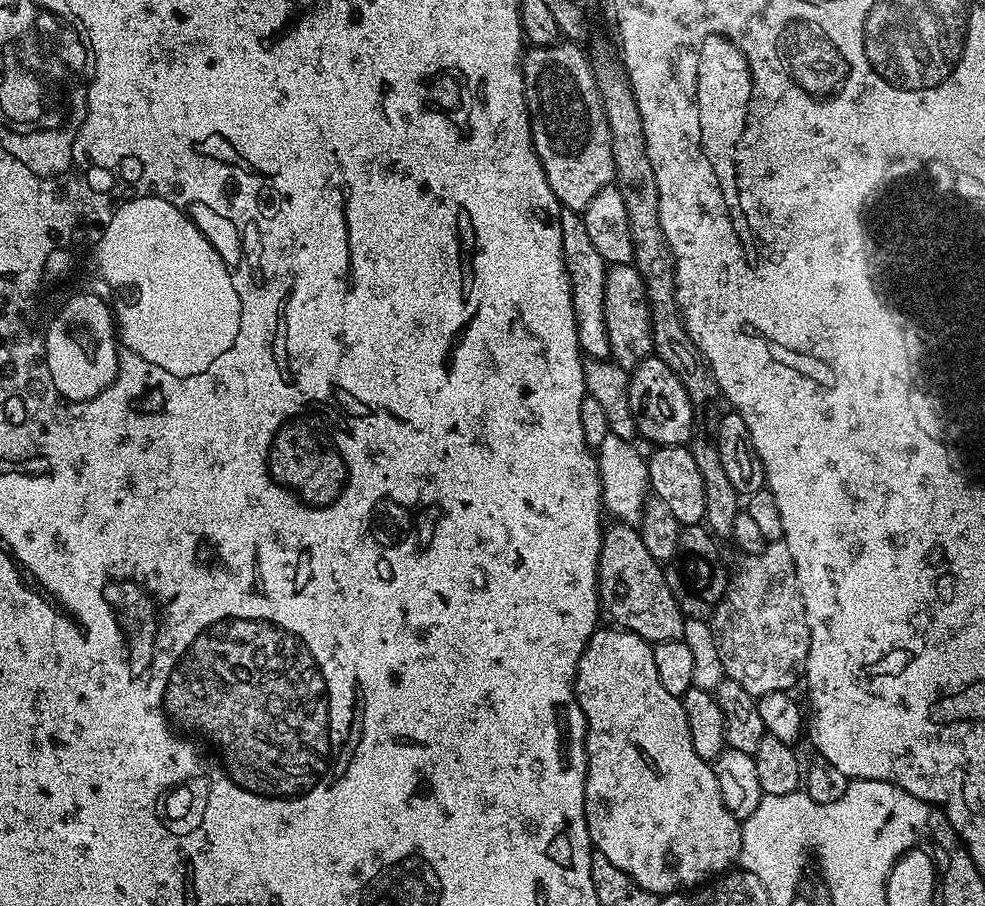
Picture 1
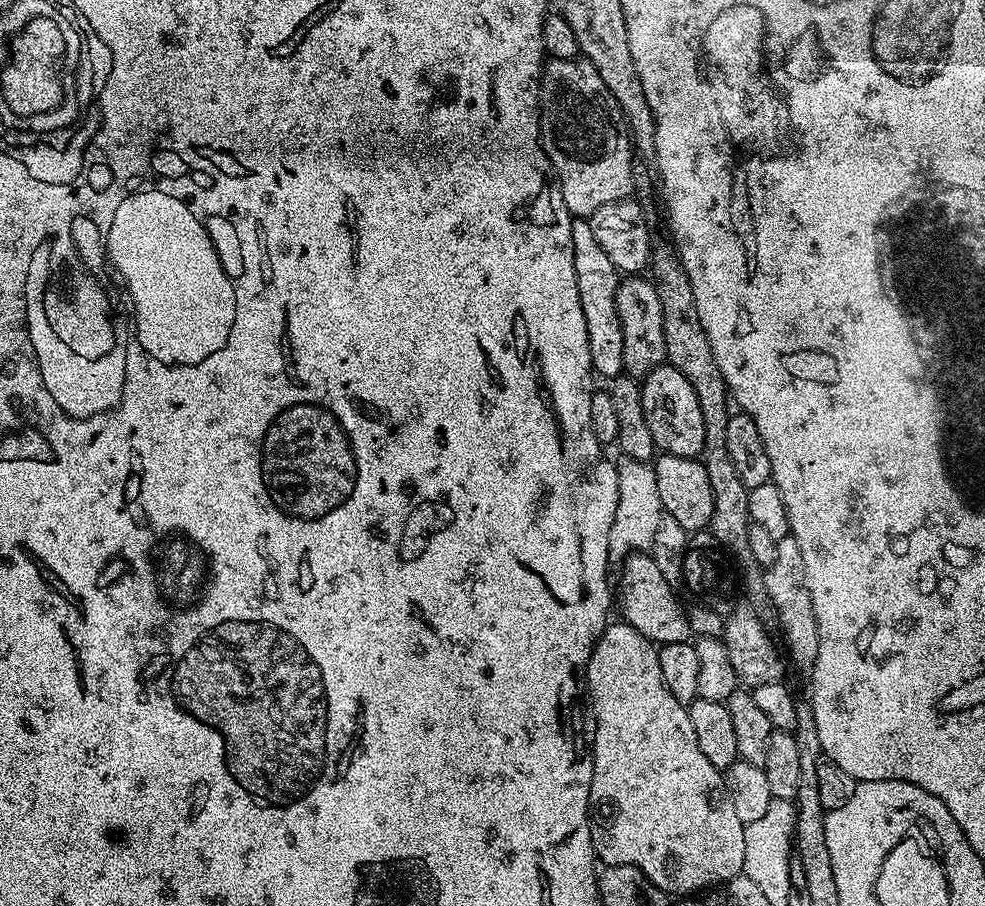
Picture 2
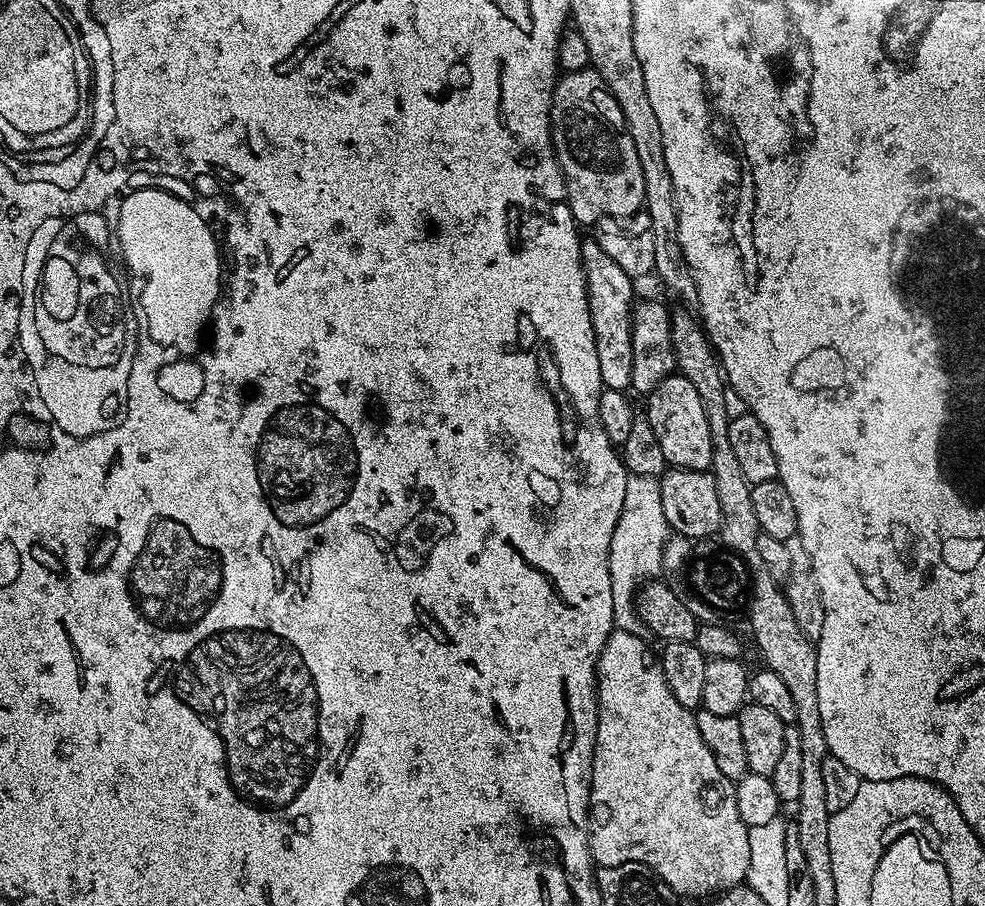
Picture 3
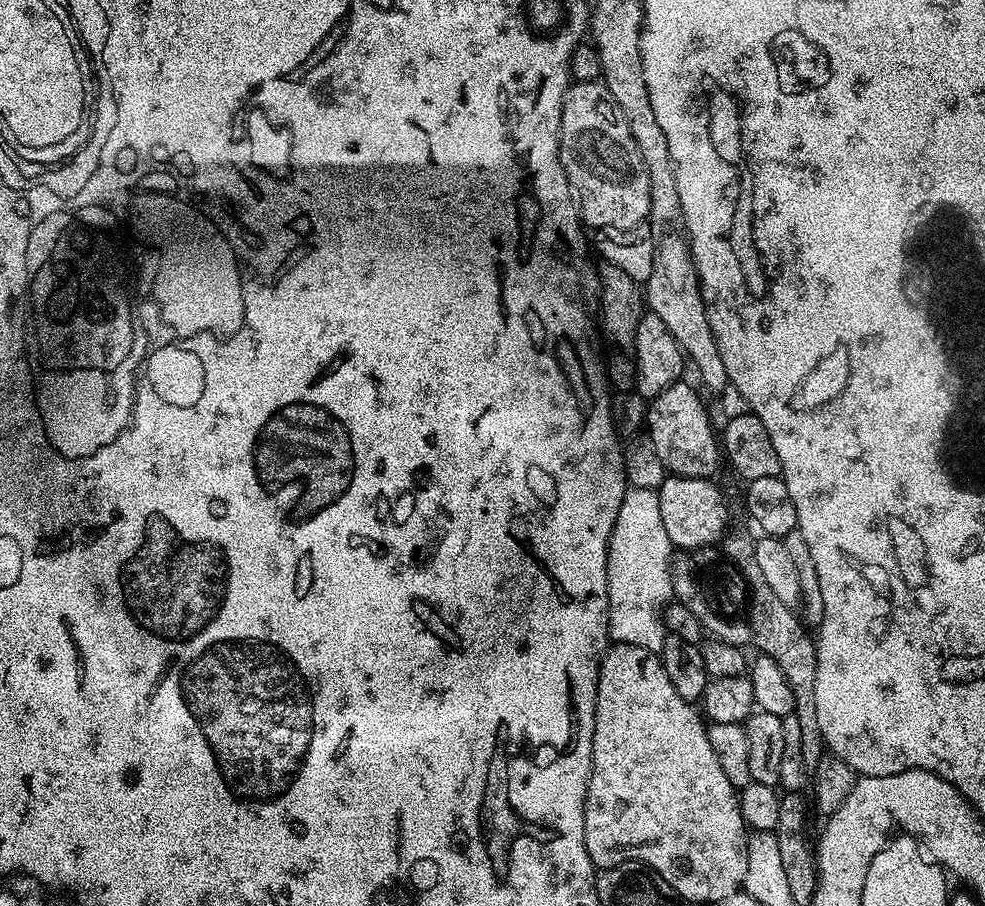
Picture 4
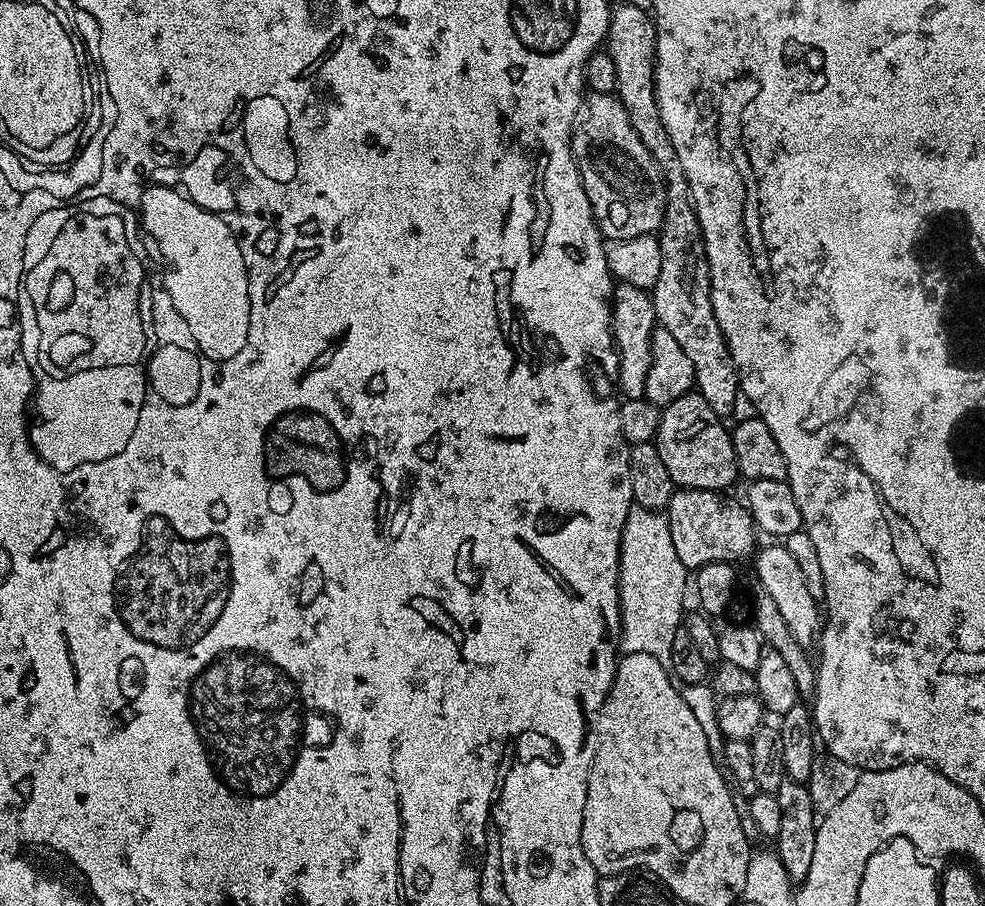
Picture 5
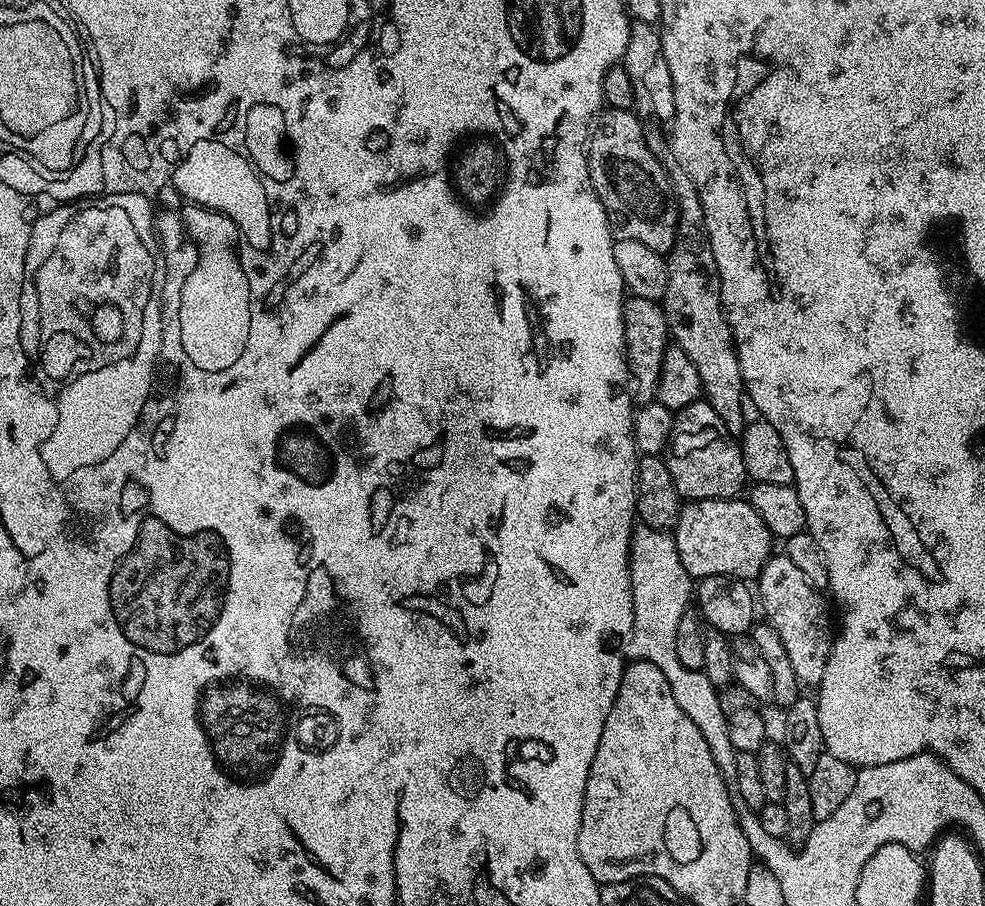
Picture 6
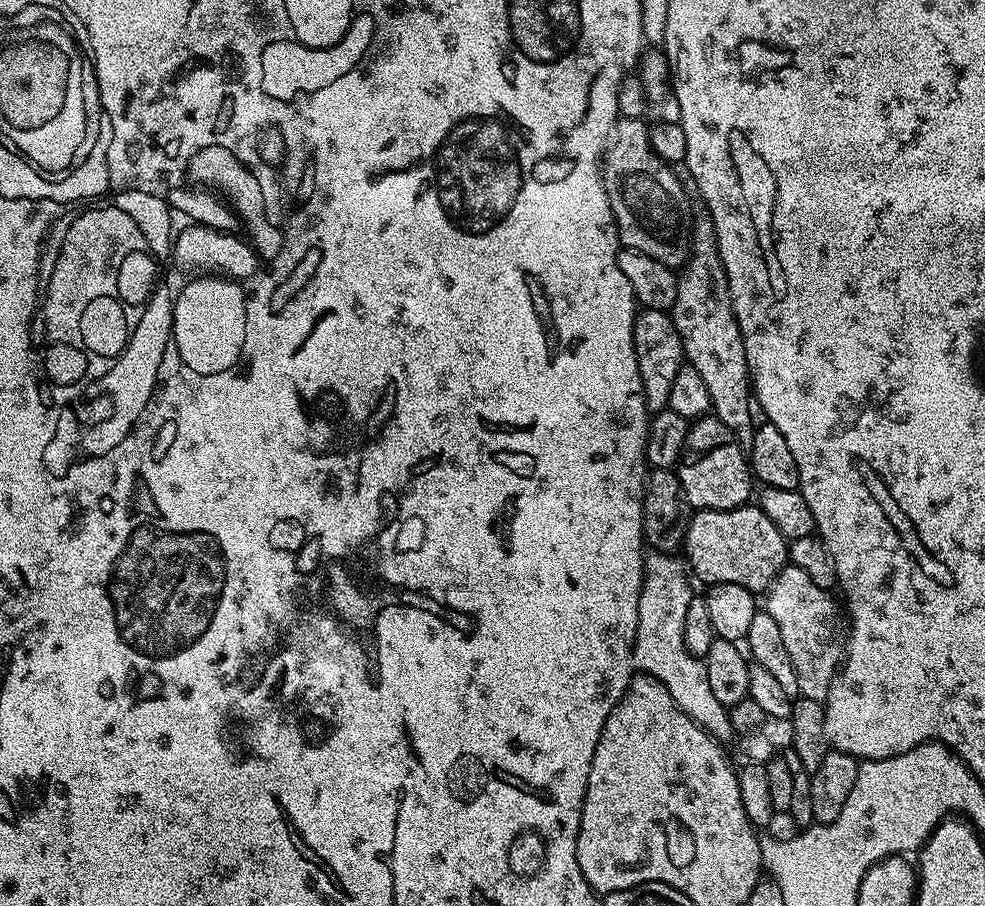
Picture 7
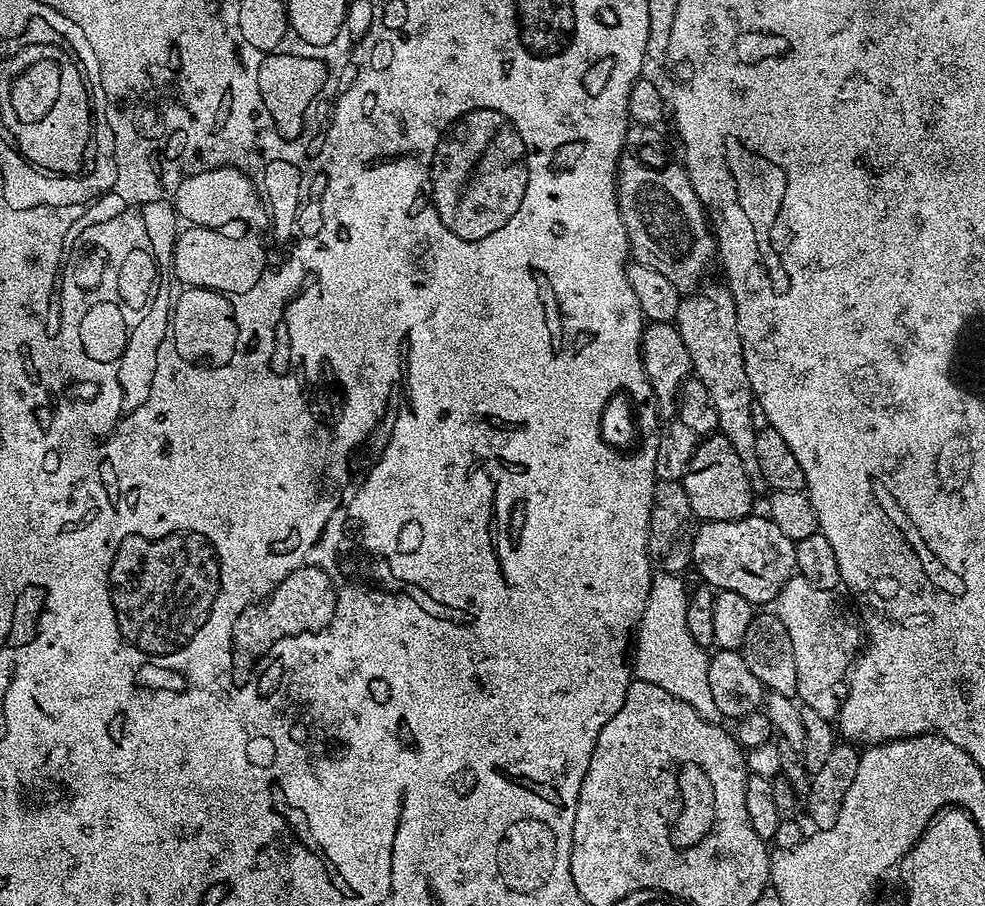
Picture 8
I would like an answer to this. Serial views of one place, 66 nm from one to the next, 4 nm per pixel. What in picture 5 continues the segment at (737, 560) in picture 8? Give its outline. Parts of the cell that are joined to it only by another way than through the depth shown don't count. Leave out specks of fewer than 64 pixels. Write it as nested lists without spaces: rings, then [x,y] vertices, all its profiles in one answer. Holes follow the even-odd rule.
[[[676,488],[666,509],[670,539],[682,566],[697,570],[707,563],[737,562],[744,560],[757,551],[756,536],[758,529],[752,522],[752,515],[743,503],[727,500],[727,495],[710,490]]]

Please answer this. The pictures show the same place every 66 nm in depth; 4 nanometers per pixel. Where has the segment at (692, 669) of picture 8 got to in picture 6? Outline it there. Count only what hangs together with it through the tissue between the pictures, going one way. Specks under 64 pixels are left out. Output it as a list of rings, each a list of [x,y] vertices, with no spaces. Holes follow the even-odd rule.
[[[637,527],[633,531],[628,551],[628,569],[634,598],[634,630],[626,649],[627,655],[632,660],[654,662],[654,666],[662,670],[666,682],[670,682],[674,702],[678,702],[686,718],[690,718],[690,722],[702,730],[702,738],[706,738],[706,746],[710,746],[718,774],[722,774],[729,792],[735,794],[738,790],[737,750],[734,742],[730,742],[729,716],[722,710],[720,692],[710,682],[710,678],[706,678],[703,670],[686,670],[678,658],[678,645],[675,644],[678,622],[682,614],[689,611],[694,596],[694,580],[689,576],[686,566],[682,566],[682,558],[678,558],[675,535],[662,528]]]

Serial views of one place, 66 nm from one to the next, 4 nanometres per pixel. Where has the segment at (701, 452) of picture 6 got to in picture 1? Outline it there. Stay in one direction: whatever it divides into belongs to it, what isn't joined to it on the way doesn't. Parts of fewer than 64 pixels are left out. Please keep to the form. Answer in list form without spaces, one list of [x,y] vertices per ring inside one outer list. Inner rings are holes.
[[[656,355],[647,356],[642,362],[638,362],[636,368],[631,369],[628,377],[630,386],[630,410],[636,415],[636,431],[641,437],[649,440],[649,445],[659,446],[662,444],[687,445],[692,438],[692,430],[696,427],[694,422],[694,410],[690,404],[690,394],[686,392],[686,386],[678,382],[678,374],[666,366]]]

